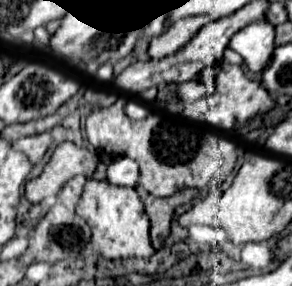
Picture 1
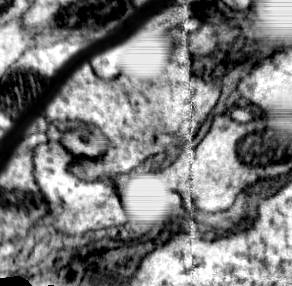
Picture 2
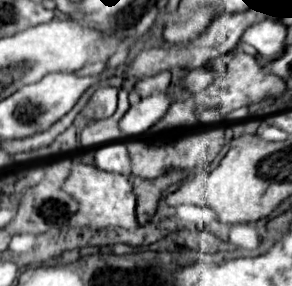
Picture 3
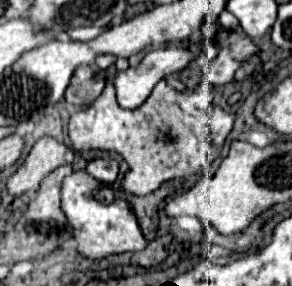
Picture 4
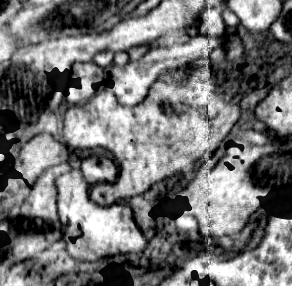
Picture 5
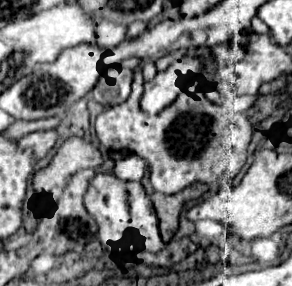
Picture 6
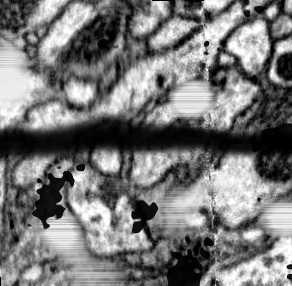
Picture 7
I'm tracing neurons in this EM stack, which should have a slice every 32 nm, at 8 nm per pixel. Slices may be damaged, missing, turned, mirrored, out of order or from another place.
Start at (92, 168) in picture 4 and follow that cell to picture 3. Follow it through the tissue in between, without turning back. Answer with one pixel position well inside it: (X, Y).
(112, 157)

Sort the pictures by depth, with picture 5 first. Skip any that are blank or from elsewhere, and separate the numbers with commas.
5, 2, 4, 7, 6, 1, 3

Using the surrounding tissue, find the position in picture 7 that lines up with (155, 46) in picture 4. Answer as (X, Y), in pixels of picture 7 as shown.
(155, 99)

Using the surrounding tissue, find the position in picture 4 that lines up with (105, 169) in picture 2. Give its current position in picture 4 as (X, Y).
(121, 191)

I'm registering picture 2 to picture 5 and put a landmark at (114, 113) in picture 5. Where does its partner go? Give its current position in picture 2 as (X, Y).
(91, 84)

